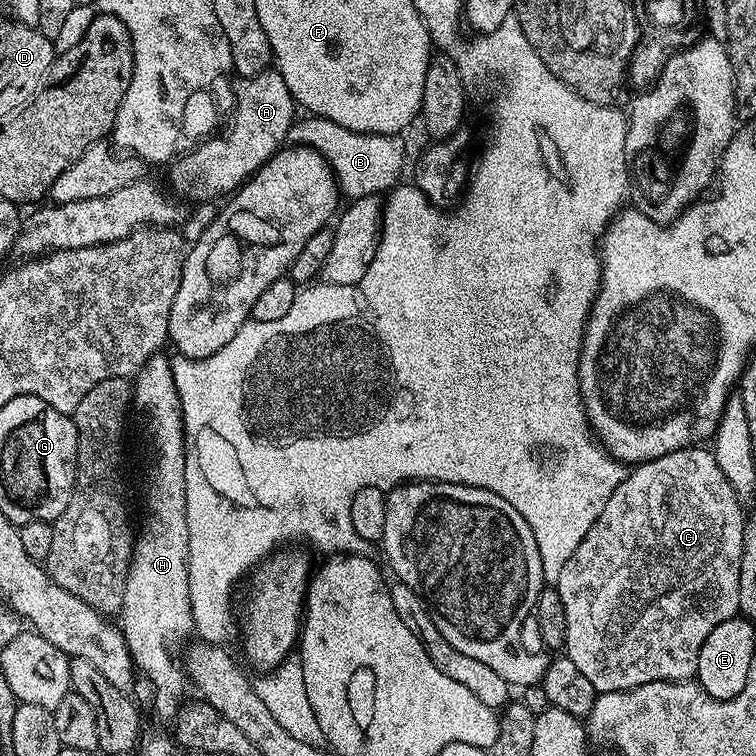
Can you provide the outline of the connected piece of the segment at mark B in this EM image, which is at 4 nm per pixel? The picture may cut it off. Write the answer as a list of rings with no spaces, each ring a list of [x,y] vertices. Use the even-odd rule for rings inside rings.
[[[308,114],[303,118],[297,119],[290,126],[287,143],[321,152],[336,176],[337,188],[349,201],[384,194],[397,187],[401,179],[399,176],[404,172],[404,144],[399,135],[371,136],[369,132],[346,130],[321,116]]]

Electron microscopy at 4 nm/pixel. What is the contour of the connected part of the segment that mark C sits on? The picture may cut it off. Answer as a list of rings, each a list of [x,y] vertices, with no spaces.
[[[704,446],[679,448],[667,452],[664,456],[648,460],[644,464],[635,465],[625,475],[618,490],[610,494],[610,502],[606,502],[606,510],[602,510],[598,522],[590,526],[590,534],[582,538],[578,550],[570,554],[565,568],[558,574],[558,582],[554,585],[558,594],[562,594],[562,604],[566,606],[566,642],[564,643],[566,654],[570,662],[574,662],[574,666],[578,666],[582,674],[586,674],[590,686],[594,686],[597,693],[630,690],[638,686],[646,686],[648,682],[691,680],[695,677],[702,642],[710,638],[714,626],[719,626],[721,622],[726,622],[740,612],[740,563],[746,523],[746,512],[745,509],[740,509],[740,504],[742,504],[741,499],[730,486],[730,482],[726,482],[726,474],[722,474],[716,455]]]

